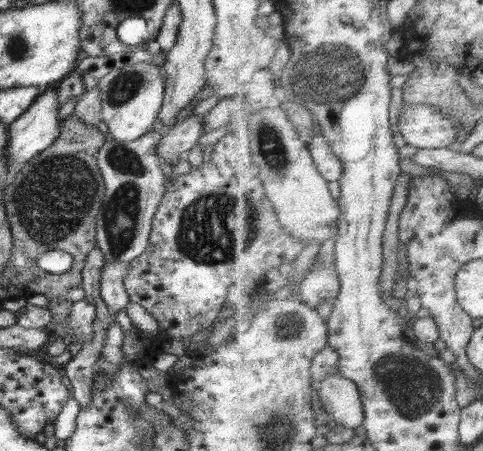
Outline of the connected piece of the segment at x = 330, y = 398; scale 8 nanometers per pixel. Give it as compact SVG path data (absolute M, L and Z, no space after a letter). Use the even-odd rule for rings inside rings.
M341 374L330 376L320 385L320 398L324 408L336 424L354 430L365 426L365 400L357 382Z

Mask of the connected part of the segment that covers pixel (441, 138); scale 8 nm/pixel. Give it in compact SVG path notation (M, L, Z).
M428 104L403 106L398 128L405 141L418 149L447 148L458 138L454 122Z

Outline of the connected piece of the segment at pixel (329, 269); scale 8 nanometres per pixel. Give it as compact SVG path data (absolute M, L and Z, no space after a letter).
M316 263L302 284L302 300L314 307L324 302L335 302L342 289L338 270L328 263Z

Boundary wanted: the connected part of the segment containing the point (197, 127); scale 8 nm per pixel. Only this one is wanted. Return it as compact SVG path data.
M202 115L190 116L178 121L170 130L164 132L160 143L156 144L156 154L160 164L173 166L179 162L183 152L192 150L205 136Z

